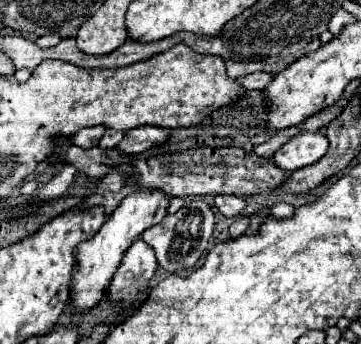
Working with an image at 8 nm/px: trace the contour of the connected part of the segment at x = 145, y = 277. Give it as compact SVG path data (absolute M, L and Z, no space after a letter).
M135 239L135 243L125 251L117 275L109 285L111 297L115 301L123 299L123 303L137 303L141 295L147 295L155 269L157 259L153 249L143 239Z

